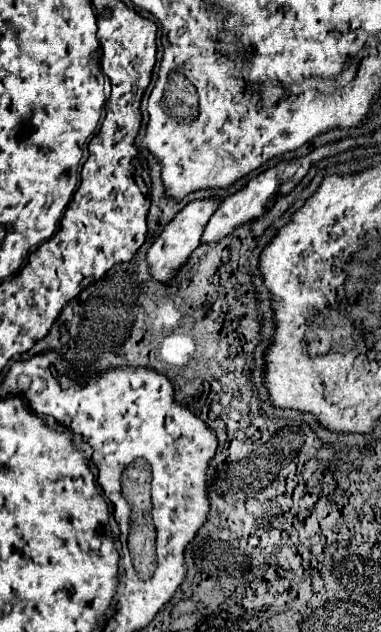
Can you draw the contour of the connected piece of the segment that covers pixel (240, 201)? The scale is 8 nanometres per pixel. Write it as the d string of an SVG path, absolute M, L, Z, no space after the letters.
M342 140L342 142L338 142L338 144L332 144L332 146L320 146L320 148L312 150L308 156L304 156L304 158L298 158L298 160L294 160L294 162L288 162L288 160L286 160L286 162L280 162L280 164L276 164L274 168L266 170L264 174L252 178L252 180L246 184L244 190L240 190L240 192L228 196L226 200L222 200L222 204L218 206L218 210L212 214L210 222L206 224L200 242L202 242L202 244L220 242L220 240L226 238L228 234L232 234L234 228L240 228L240 226L244 226L244 224L248 224L248 222L252 222L252 220L256 220L256 218L262 218L262 216L274 206L274 202L276 202L274 198L292 192L292 188L308 174L308 170L310 170L316 162L328 158L328 156L334 156L334 154L344 152L344 150L346 150L346 148L344 148L344 142L346 142L346 140Z

